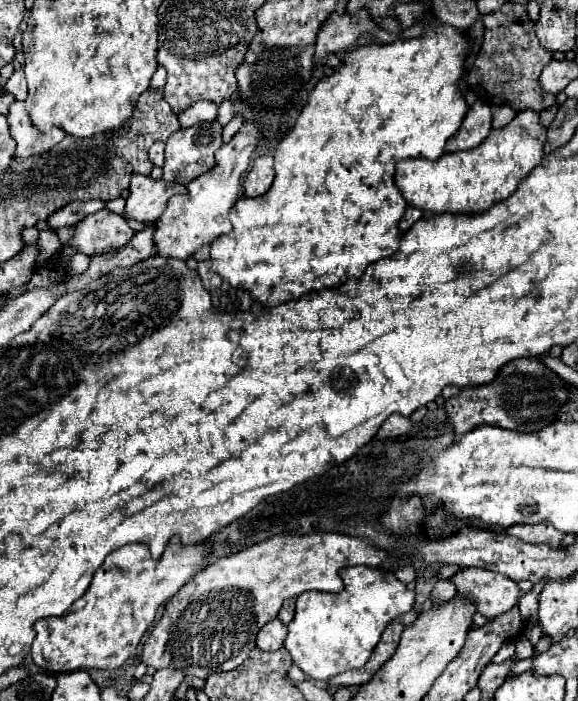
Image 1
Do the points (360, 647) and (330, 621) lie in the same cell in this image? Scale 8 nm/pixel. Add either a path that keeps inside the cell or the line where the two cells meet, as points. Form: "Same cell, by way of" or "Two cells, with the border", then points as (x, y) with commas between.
Same cell, by way of (347, 635)

